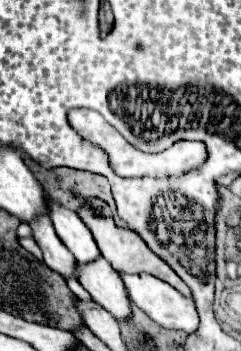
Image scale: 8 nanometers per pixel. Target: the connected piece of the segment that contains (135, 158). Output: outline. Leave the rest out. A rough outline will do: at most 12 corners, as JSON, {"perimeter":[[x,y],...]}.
{"perimeter":[[70,112],[72,124],[108,152],[120,176],[182,176],[208,160],[206,144],[180,140],[140,152],[98,112]]}

